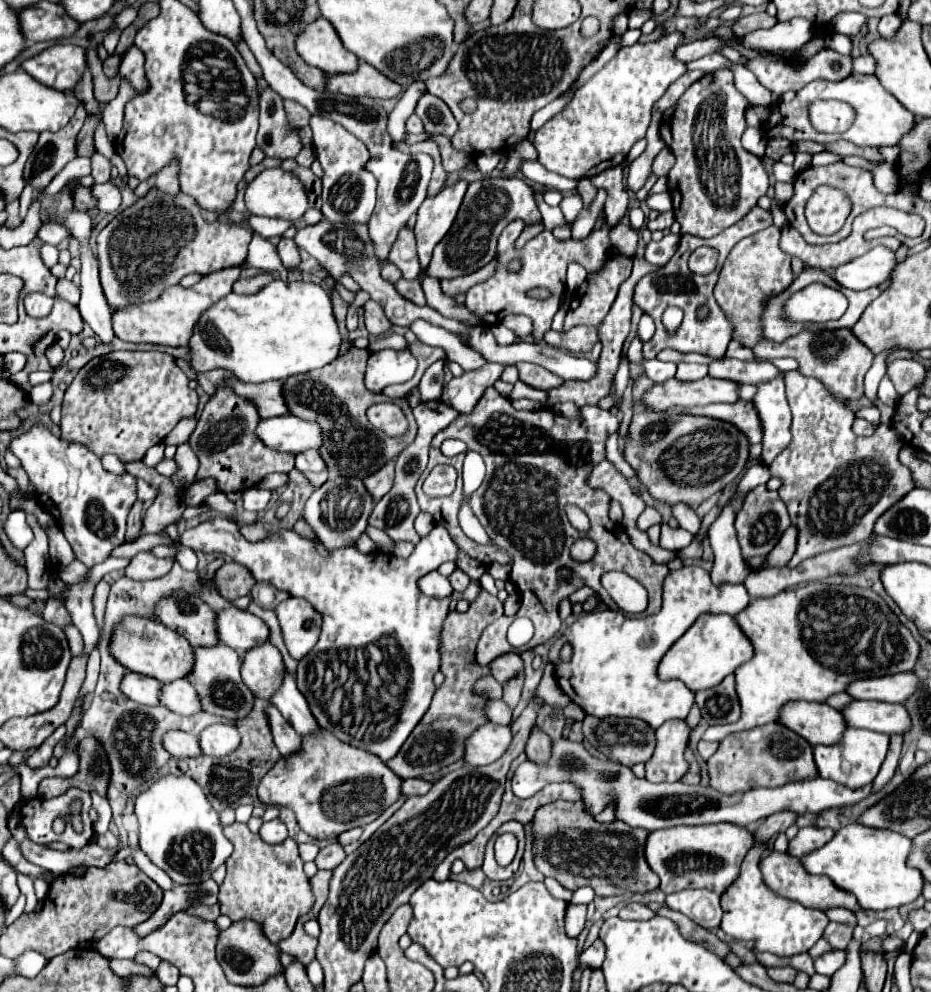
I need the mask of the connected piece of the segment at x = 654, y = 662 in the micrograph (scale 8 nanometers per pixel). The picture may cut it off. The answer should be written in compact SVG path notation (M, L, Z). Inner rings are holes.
M684 566L682 570L674 570L666 576L664 580L664 594L662 594L662 610L650 616L638 616L638 618L628 618L623 612L610 610L602 612L590 612L584 614L580 620L576 620L562 638L556 640L556 644L550 650L548 660L556 668L558 684L560 688L570 696L572 702L576 702L586 714L592 716L620 716L620 718L640 718L648 722L652 728L658 728L670 718L686 718L688 710L694 704L694 694L686 688L684 682L680 680L660 680L658 678L658 664L664 658L664 654L670 650L670 646L692 626L692 622L698 618L698 614L710 612L726 612L736 616L736 612L742 612L750 604L750 596L744 588L744 584L722 584L714 586L710 582L710 574L702 570L700 566ZM564 642L570 642L574 646L574 654L570 662L560 662L558 660L558 650Z

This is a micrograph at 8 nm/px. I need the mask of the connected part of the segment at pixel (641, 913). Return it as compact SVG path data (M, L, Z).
M632 902L632 904L624 906L618 916L620 916L622 920L650 920L652 916L656 916L656 912L650 910L646 904L636 904L636 902Z

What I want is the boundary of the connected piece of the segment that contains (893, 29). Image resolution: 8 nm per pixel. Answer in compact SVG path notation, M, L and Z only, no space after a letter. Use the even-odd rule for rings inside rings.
M888 14L888 16L882 16L882 18L880 18L878 32L880 32L882 36L886 36L886 38L888 38L888 36L890 36L890 38L894 38L900 26L902 26L900 16L898 16L898 14Z

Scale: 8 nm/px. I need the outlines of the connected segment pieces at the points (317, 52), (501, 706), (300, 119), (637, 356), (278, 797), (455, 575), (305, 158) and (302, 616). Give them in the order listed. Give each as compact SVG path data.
M324 18L304 28L296 50L308 64L330 74L350 74L358 68L358 56L344 48L336 28Z
M502 700L488 702L486 714L488 714L488 718L494 720L494 722L506 722L506 724L512 722L512 712L510 712L510 708L508 708Z
M286 100L286 102L284 102L284 108L286 108L288 118L292 120L292 124L296 124L298 128L308 126L312 114L310 114L302 104L298 104L298 102L294 102L294 100Z
M634 336L634 340L630 342L628 360L630 360L630 362L642 362L642 340L640 340L638 336Z
M322 732L320 736L302 738L302 752L278 760L276 766L260 780L258 796L264 802L288 806L296 814L298 826L308 836L316 840L330 840L330 838L338 838L342 832L350 828L366 826L372 820L376 820L388 806L392 806L402 796L402 782L404 780L396 776L378 756L362 748L350 746L346 742L340 742L330 732Z
M456 568L456 570L448 576L448 580L450 580L454 592L458 592L458 594L462 594L462 592L468 588L468 584L470 584L470 576L464 574L460 568Z
M304 146L304 148L300 150L300 154L296 156L298 166L304 166L304 168L310 168L310 164L312 164L314 160L316 160L316 152L314 152L312 146Z
M288 598L276 606L282 626L282 636L292 658L302 660L318 642L322 618L316 608L304 598Z

